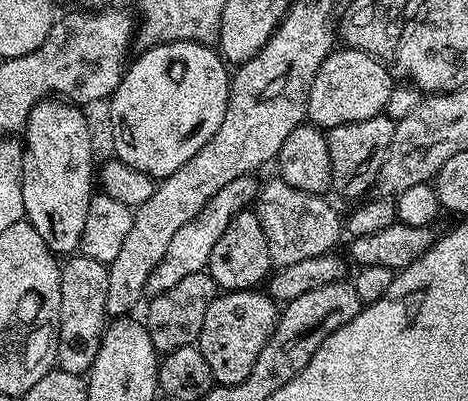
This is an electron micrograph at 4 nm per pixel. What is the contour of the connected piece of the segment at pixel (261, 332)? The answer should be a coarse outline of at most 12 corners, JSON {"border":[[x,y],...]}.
{"border":[[258,289],[215,297],[197,345],[218,385],[253,372],[279,316]]}

